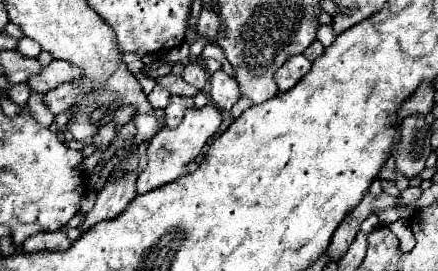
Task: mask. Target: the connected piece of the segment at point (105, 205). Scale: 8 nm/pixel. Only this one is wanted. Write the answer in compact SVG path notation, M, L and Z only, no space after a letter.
M129 171L129 173L125 173L125 177L121 177L121 181L109 181L101 189L95 207L87 213L87 217L81 225L81 231L87 231L89 227L97 225L99 221L113 219L119 213L123 213L125 207L129 205L129 201L133 197L137 197L137 175L139 175L139 171Z

